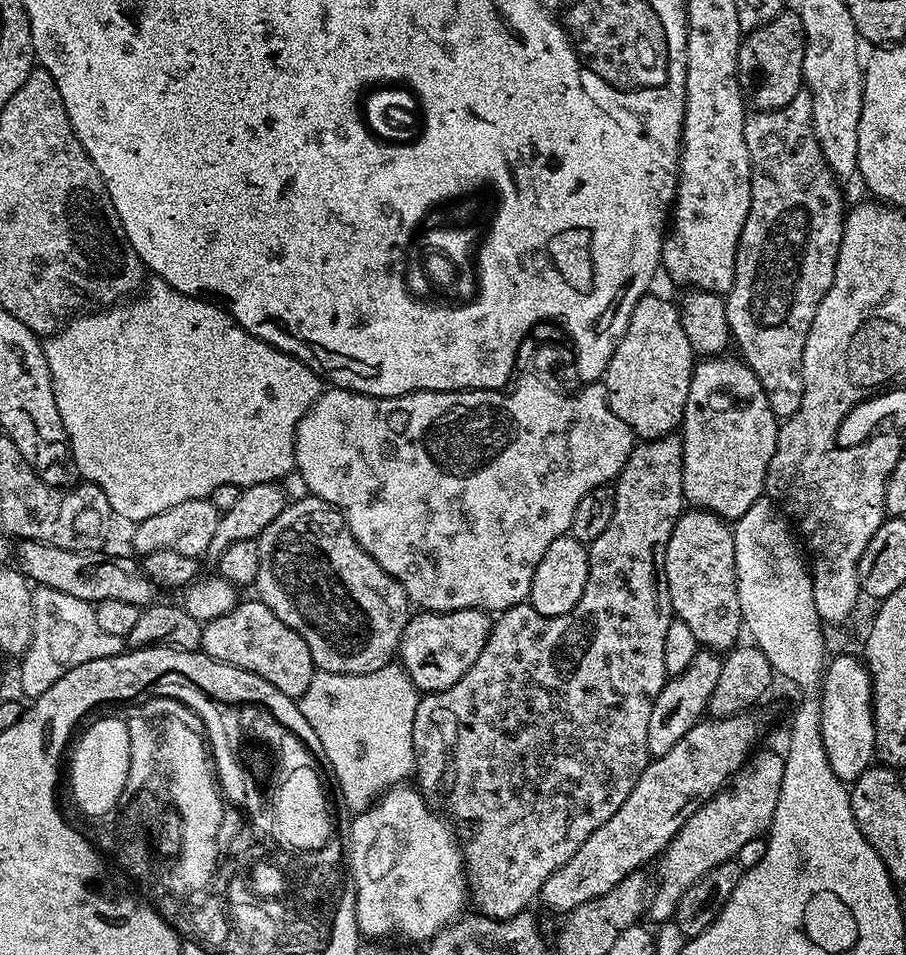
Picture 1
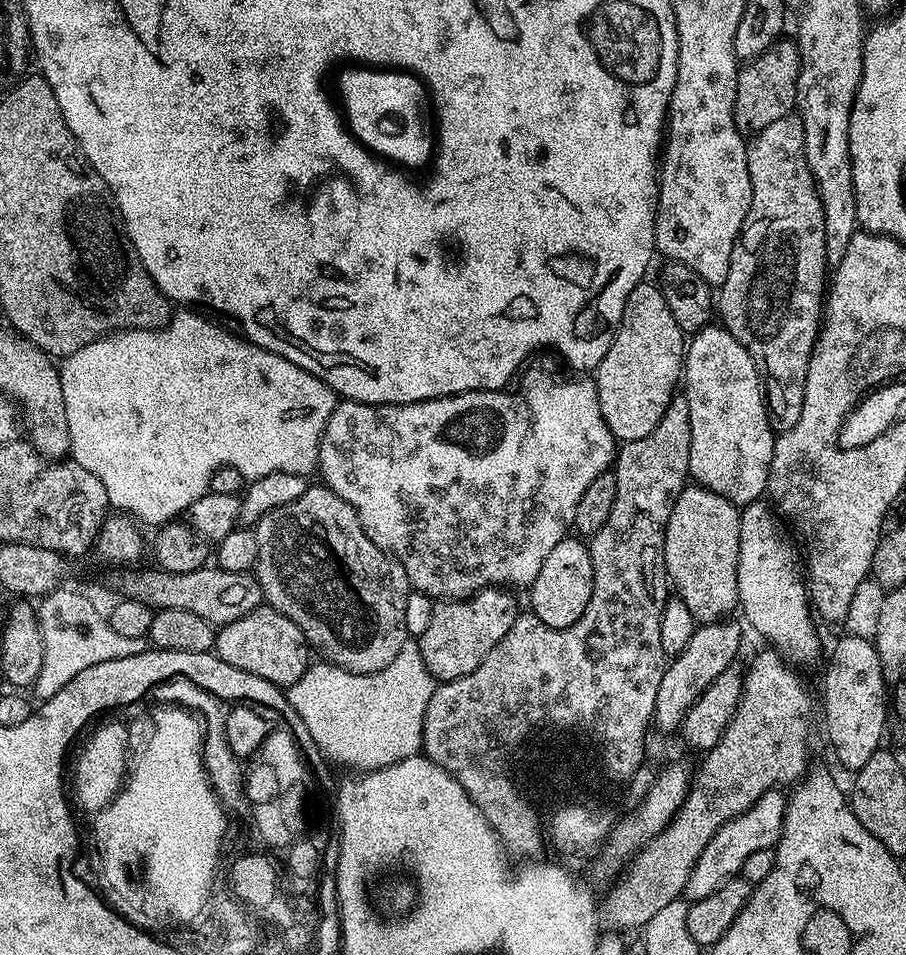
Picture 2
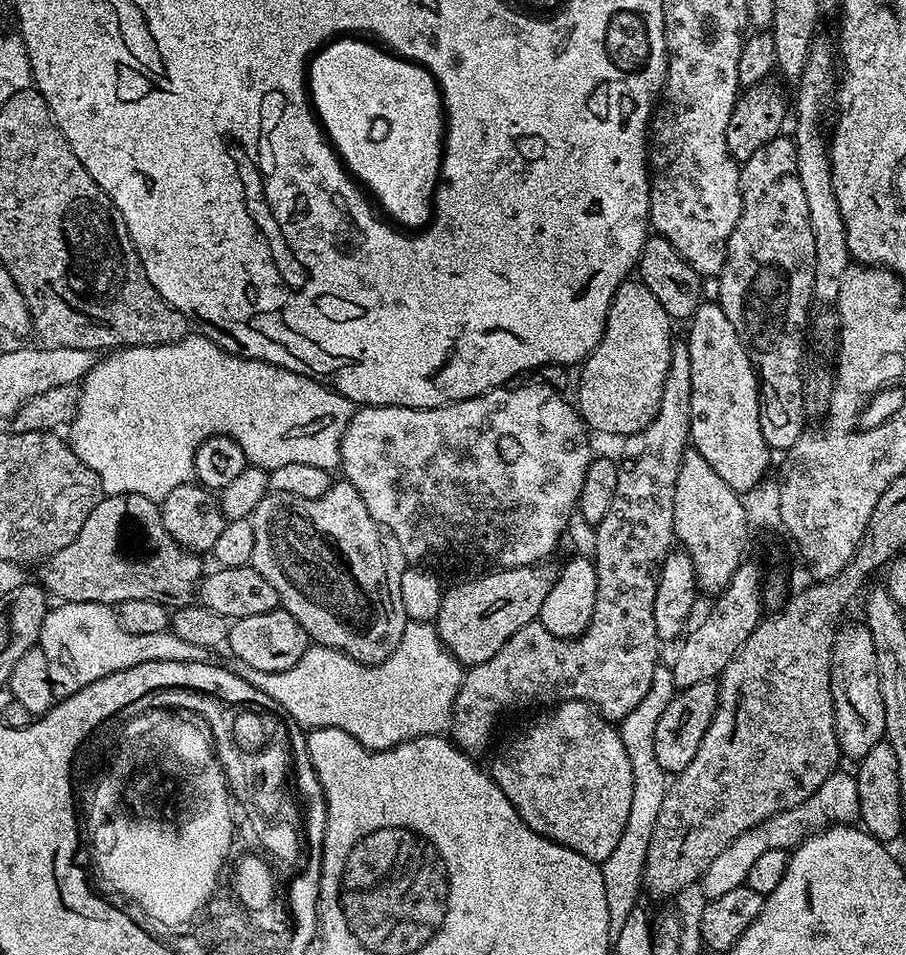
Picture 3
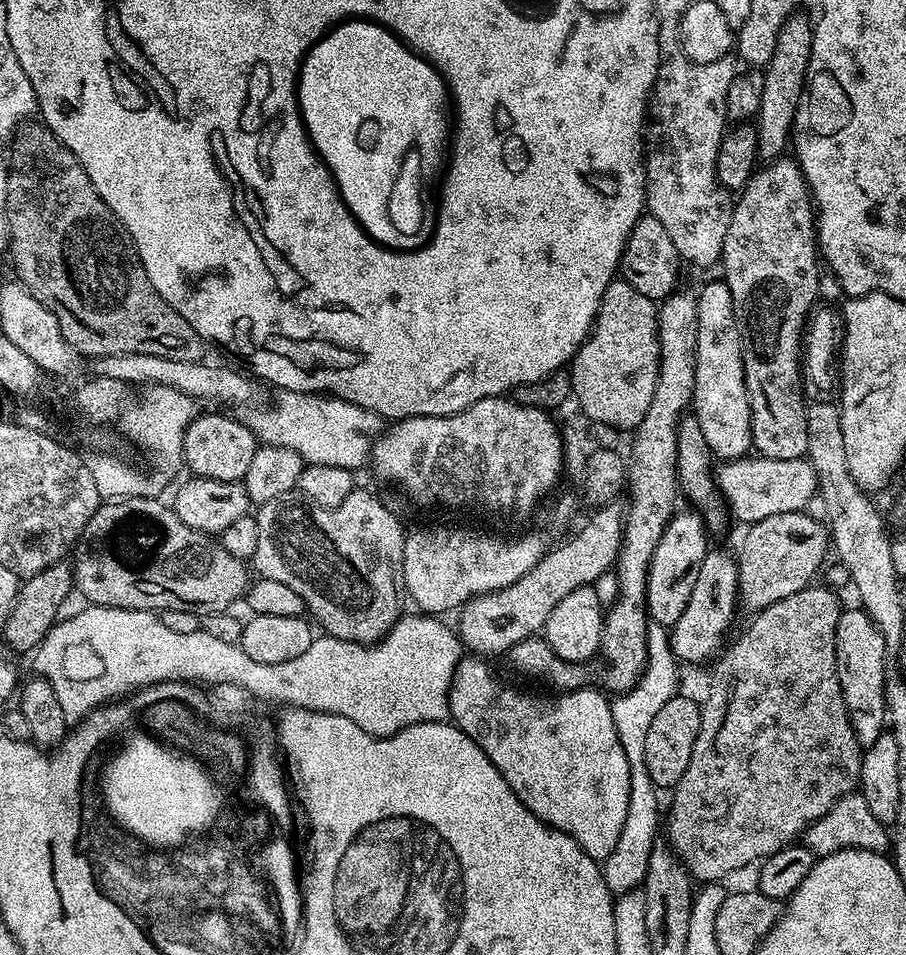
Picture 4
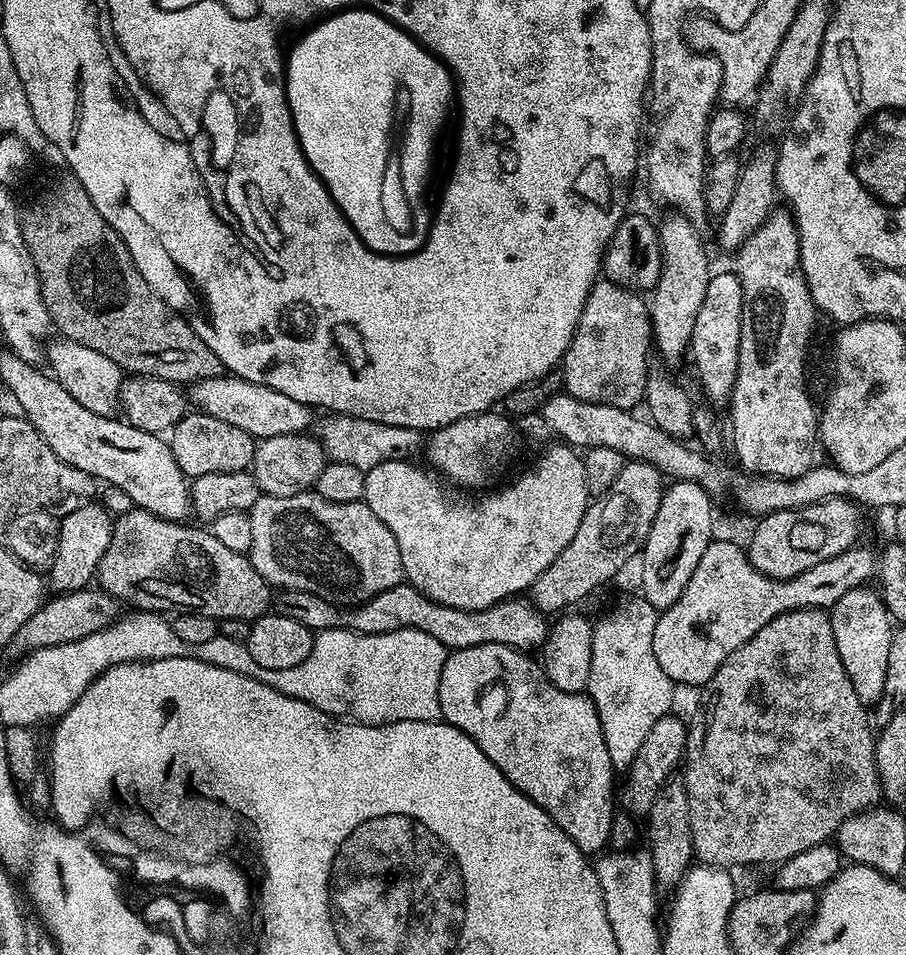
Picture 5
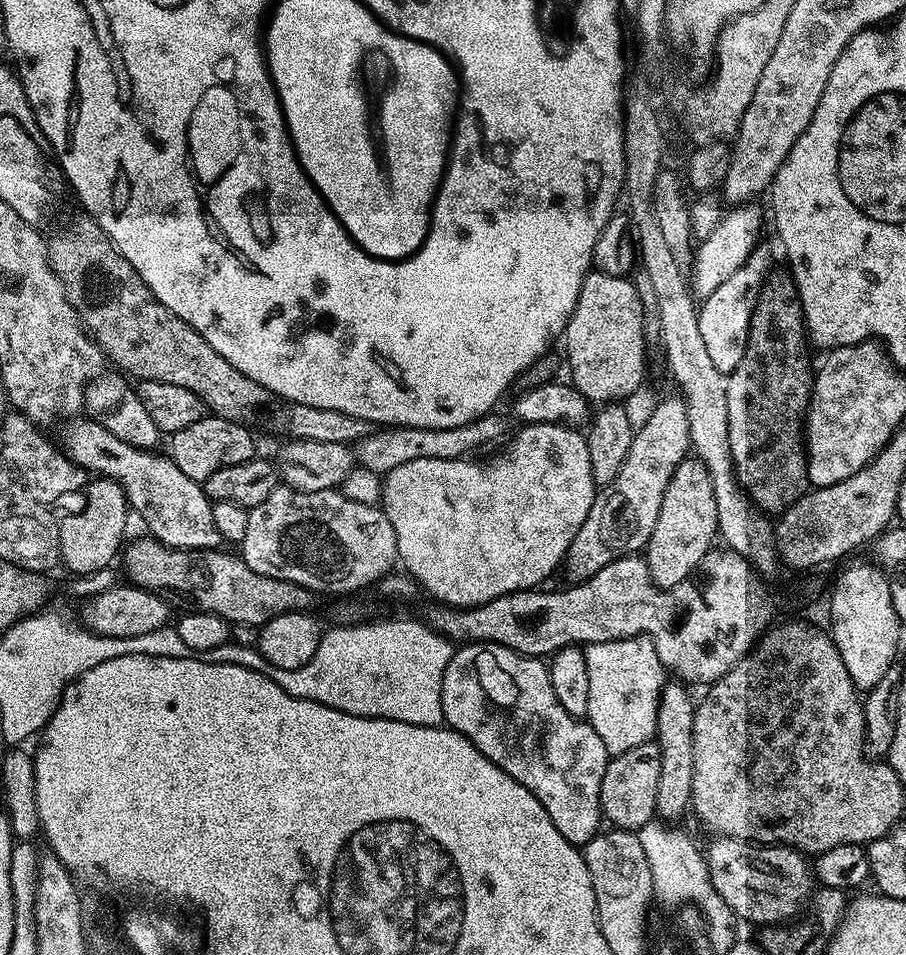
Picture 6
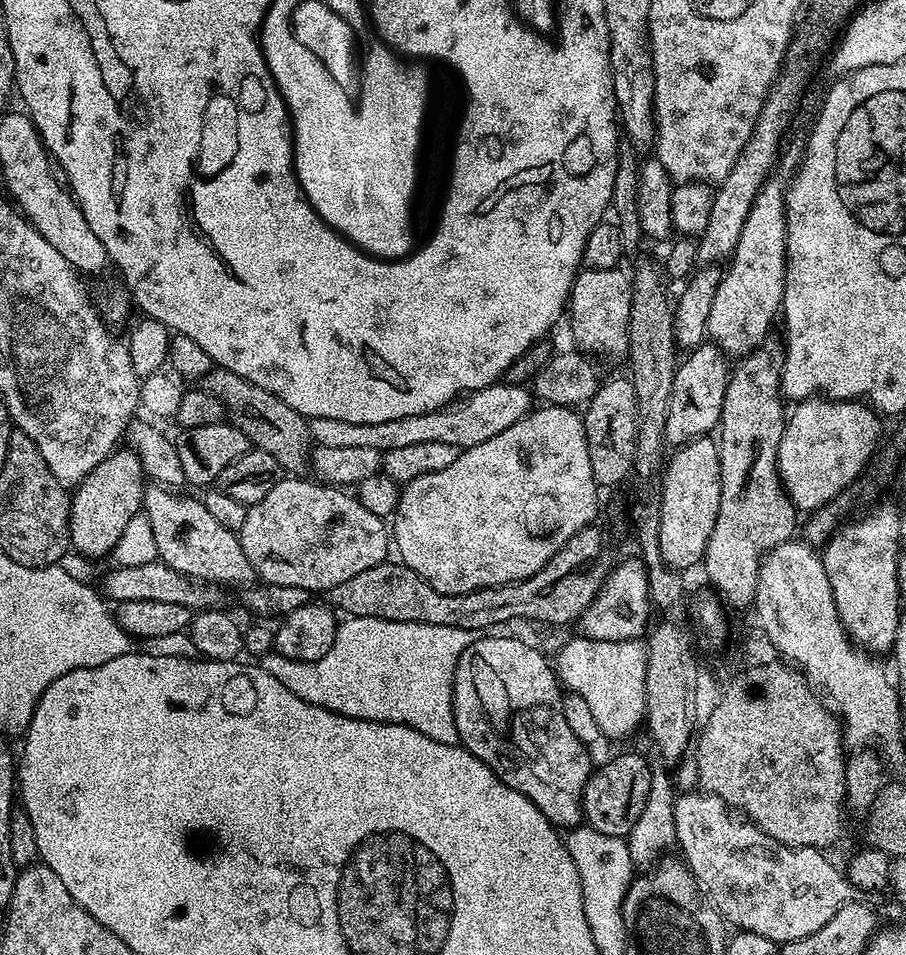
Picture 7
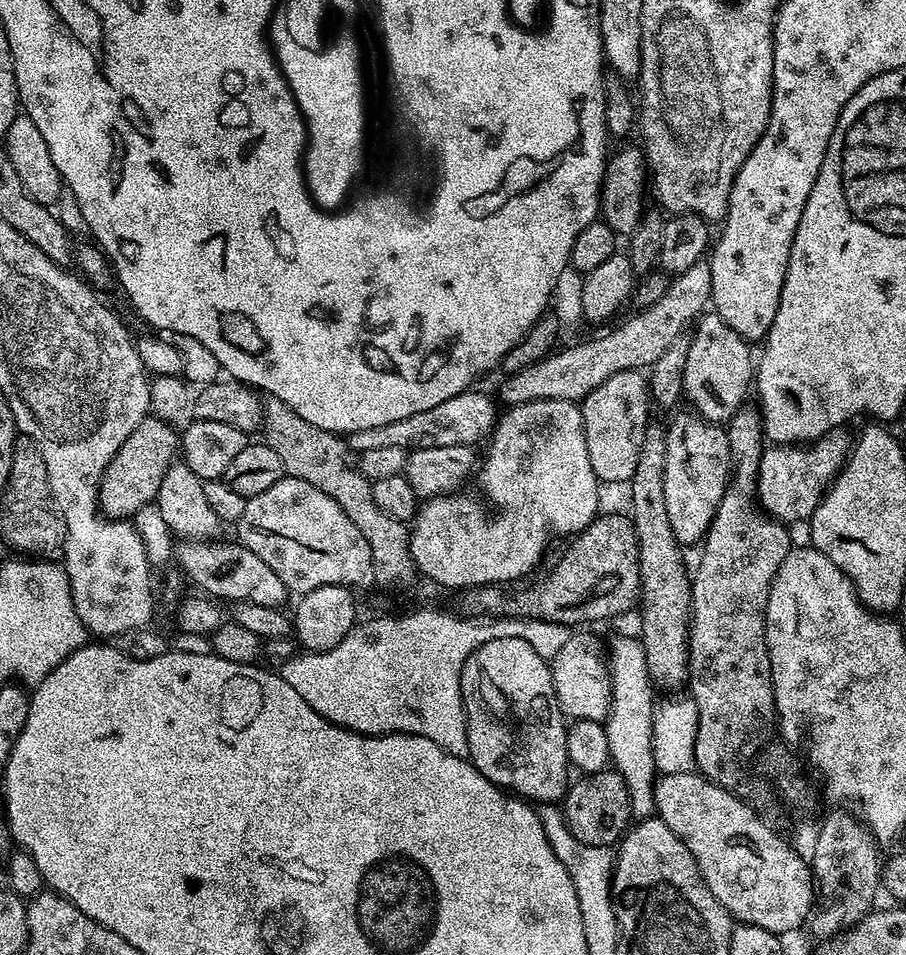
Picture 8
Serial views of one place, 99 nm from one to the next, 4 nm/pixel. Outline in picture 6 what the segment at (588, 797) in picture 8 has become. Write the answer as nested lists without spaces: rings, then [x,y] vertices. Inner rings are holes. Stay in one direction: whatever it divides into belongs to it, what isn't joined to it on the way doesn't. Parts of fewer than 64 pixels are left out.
[[[655,739],[646,741],[642,746],[634,746],[634,750],[626,750],[626,754],[618,754],[609,759],[606,774],[602,774],[602,790],[600,791],[600,810],[605,821],[608,820],[613,829],[639,833],[642,826],[646,826],[656,816],[656,799],[658,798],[658,774],[662,771],[662,754]]]

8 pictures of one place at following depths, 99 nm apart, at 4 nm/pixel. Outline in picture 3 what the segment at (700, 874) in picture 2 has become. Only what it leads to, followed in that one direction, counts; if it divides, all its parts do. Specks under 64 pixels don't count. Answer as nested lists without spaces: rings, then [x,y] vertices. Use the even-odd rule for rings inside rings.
[[[851,771],[832,772],[830,778],[826,778],[826,782],[822,782],[822,786],[807,802],[774,814],[758,826],[746,830],[746,834],[734,838],[734,842],[730,842],[730,846],[726,846],[726,850],[722,850],[722,854],[718,854],[718,858],[714,858],[714,862],[710,862],[702,881],[706,900],[722,898],[722,894],[727,894],[729,890],[745,887],[754,861],[760,855],[766,854],[766,850],[788,852],[797,848],[807,836],[811,836],[817,830],[823,830],[834,824],[855,825],[859,818],[860,803],[858,802],[855,775]]]

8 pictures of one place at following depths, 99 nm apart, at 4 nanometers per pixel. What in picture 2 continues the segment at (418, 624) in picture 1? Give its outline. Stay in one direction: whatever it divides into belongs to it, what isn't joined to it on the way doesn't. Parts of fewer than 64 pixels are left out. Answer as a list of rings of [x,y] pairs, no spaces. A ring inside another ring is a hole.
[[[504,586],[483,588],[482,591],[476,592],[466,600],[442,600],[433,607],[430,626],[427,627],[426,634],[418,637],[422,662],[426,662],[426,670],[430,670],[433,681],[457,680],[470,674],[470,670],[478,670],[482,658],[486,658],[486,654],[490,654],[490,650],[494,650],[498,642],[502,642],[506,630],[514,626],[518,609],[516,609],[516,600],[511,595],[515,596]]]

